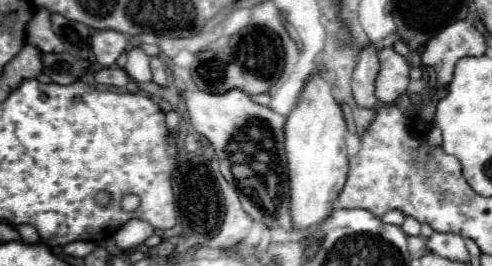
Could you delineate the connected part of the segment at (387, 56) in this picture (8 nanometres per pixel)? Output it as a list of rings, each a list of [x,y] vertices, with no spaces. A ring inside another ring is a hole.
[[[394,48],[380,50],[380,72],[376,78],[378,100],[392,104],[400,94],[406,92],[410,82],[410,66],[404,56],[394,52]]]

